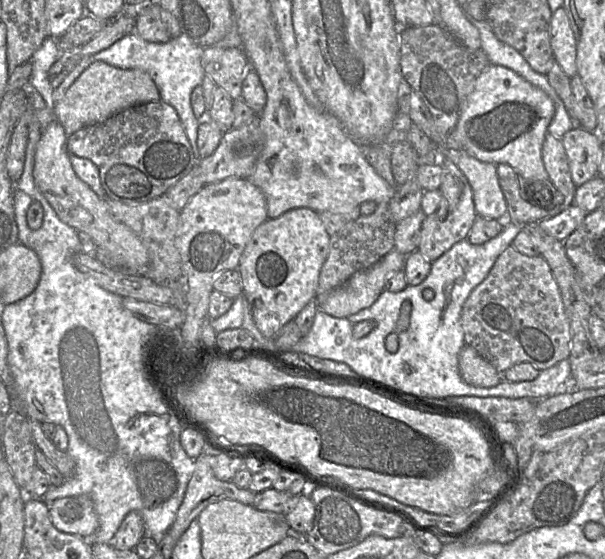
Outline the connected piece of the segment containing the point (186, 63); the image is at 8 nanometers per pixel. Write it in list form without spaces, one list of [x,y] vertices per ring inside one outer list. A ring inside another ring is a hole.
[[[134,31],[119,39],[107,49],[82,58],[62,83],[58,87],[53,88],[53,99],[54,102],[61,100],[67,89],[94,62],[104,62],[121,69],[143,70],[154,79],[159,88],[161,100],[171,104],[177,110],[193,151],[195,155],[199,156],[198,135],[201,119],[193,111],[191,94],[198,85],[202,84],[203,78],[206,75],[201,60],[202,51],[202,47],[193,43],[183,34],[170,38],[166,43],[152,43],[145,41]]]

